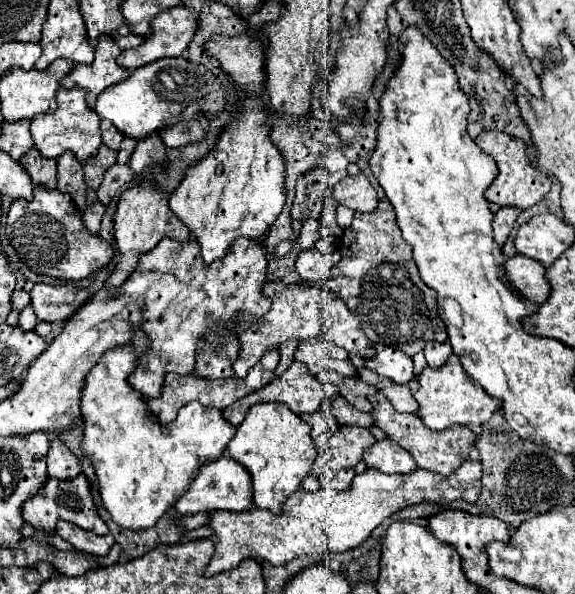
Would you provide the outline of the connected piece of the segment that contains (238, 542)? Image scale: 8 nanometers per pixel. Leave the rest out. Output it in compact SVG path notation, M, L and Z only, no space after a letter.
M467 460L453 476L439 476L423 468L417 468L415 474L397 476L369 468L367 472L353 478L351 490L347 492L335 492L327 488L321 488L319 492L299 490L293 494L293 498L287 500L287 504L281 508L281 514L277 516L259 508L253 508L245 514L217 510L209 514L209 522L205 526L209 526L217 536L215 548L219 550L219 558L223 558L223 572L237 568L243 558L267 560L273 566L283 566L301 556L357 548L385 518L413 504L449 504L459 498L475 504L481 492L481 476L481 462L473 460Z

